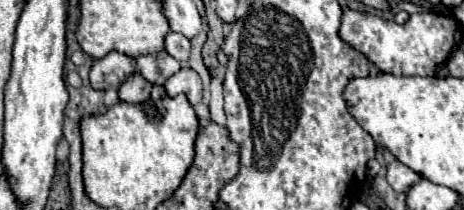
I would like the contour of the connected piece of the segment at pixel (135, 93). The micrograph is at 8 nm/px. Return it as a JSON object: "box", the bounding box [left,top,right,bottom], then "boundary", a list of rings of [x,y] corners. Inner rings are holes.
{"box":[120,71,152,103],"boundary":[[[138,71],[128,75],[126,81],[122,83],[120,87],[120,101],[126,101],[126,103],[142,103],[150,97],[150,91],[152,91],[152,83],[146,81]]]}

